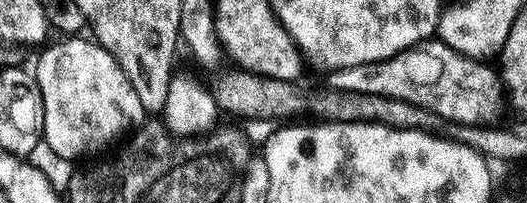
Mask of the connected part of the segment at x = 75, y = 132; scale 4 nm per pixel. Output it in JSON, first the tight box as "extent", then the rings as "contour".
{"extent":[35,37,142,161],"contour":[[[65,37],[54,47],[46,46],[35,70],[43,97],[43,140],[60,157],[72,161],[91,154],[96,147],[107,146],[120,131],[132,132],[139,123],[137,111],[142,108],[115,57],[92,38],[81,38],[85,37]]]}

